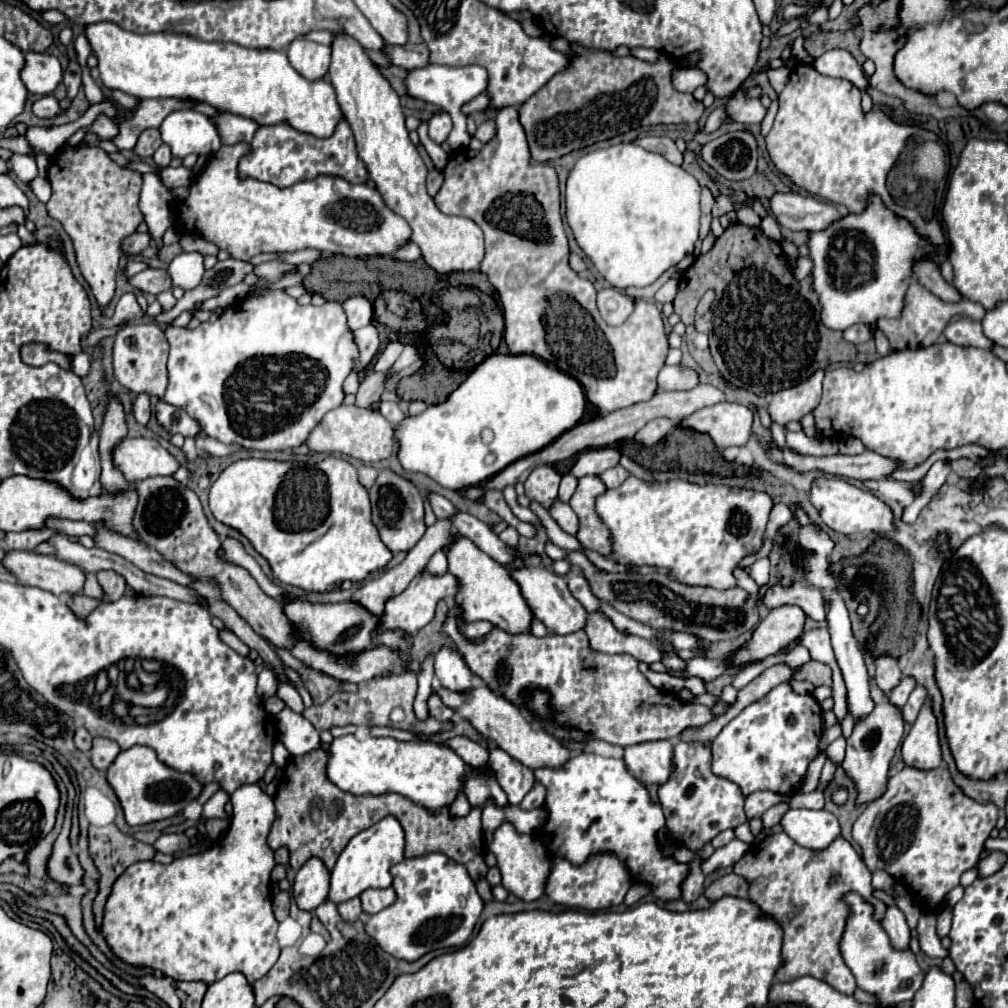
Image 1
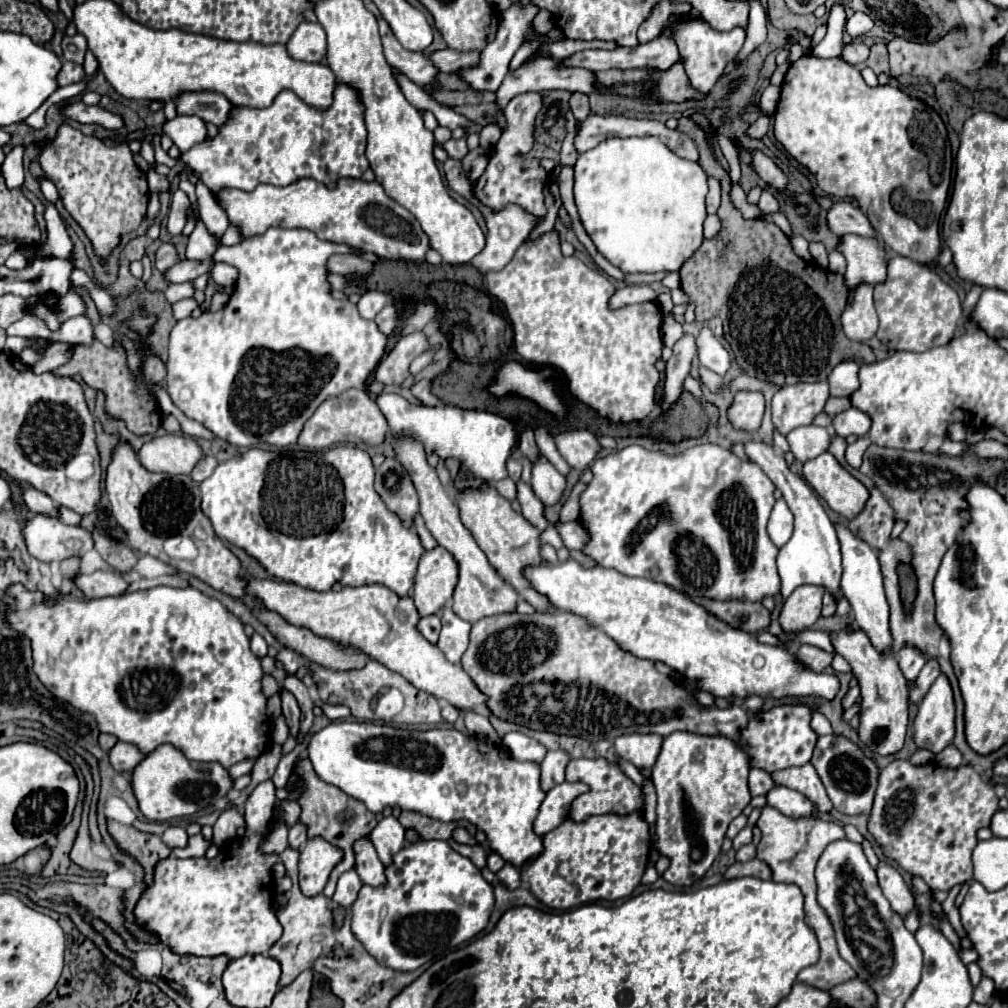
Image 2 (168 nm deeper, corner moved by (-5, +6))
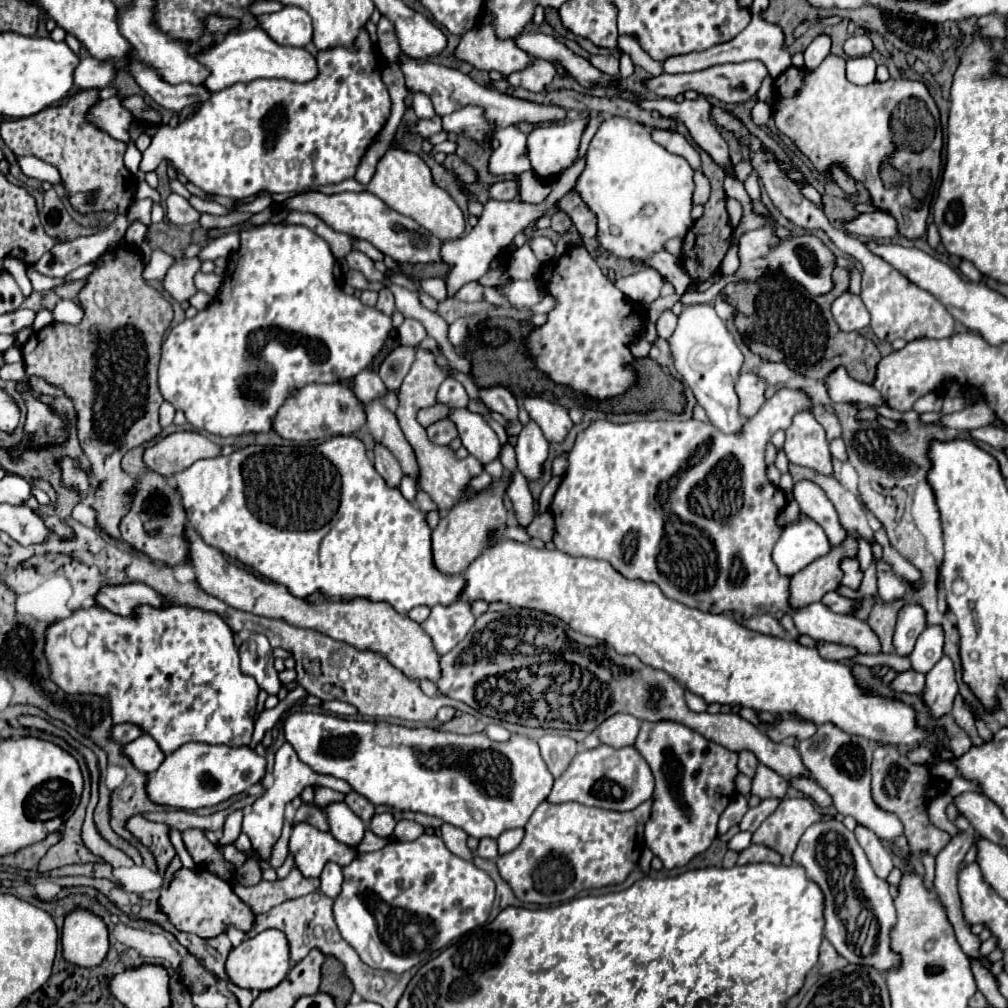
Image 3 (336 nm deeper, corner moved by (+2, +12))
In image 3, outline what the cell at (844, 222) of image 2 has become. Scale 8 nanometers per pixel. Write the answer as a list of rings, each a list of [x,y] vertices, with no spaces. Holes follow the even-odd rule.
[[[873,212],[873,214],[861,214],[857,220],[847,222],[845,228],[853,234],[867,236],[867,238],[897,238],[899,228],[891,214],[887,212]]]

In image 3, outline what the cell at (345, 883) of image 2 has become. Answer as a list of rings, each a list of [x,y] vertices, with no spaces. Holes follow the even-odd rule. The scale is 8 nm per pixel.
[[[327,862],[321,876],[321,886],[319,890],[323,894],[327,894],[329,898],[337,898],[339,892],[341,892],[341,884],[343,884],[343,874],[341,874],[341,866],[335,864],[335,862]]]

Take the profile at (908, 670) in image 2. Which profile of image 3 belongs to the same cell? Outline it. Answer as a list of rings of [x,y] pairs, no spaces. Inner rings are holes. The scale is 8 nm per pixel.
[[[905,604],[899,610],[897,616],[897,626],[895,626],[895,634],[893,634],[893,646],[895,652],[899,656],[909,656],[917,636],[925,630],[927,622],[925,622],[925,612],[921,604]]]

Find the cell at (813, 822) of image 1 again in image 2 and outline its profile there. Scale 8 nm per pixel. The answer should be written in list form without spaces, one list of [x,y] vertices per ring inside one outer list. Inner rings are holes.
[[[776,786],[768,792],[768,806],[780,810],[788,818],[816,818],[818,808],[812,800],[808,800],[804,794],[790,790],[786,786]]]

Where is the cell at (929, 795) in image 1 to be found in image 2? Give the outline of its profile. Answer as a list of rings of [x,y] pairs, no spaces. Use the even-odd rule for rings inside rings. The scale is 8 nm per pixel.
[[[894,760],[890,762],[882,774],[880,774],[880,780],[878,780],[878,788],[876,788],[876,796],[874,796],[874,806],[872,806],[872,812],[868,816],[868,832],[874,836],[874,840],[880,844],[882,852],[886,858],[894,860],[902,870],[906,872],[912,872],[920,878],[924,878],[924,882],[932,888],[932,890],[950,890],[952,886],[956,884],[962,884],[964,880],[970,880],[972,878],[972,850],[974,846],[978,844],[978,838],[976,838],[976,832],[980,828],[986,828],[990,826],[990,820],[992,816],[996,814],[998,810],[998,796],[994,792],[994,786],[986,780],[982,780],[982,776],[968,764],[962,764],[958,768],[942,768],[942,766],[936,766],[936,764],[924,764],[924,766],[914,766],[910,764],[908,760]]]

